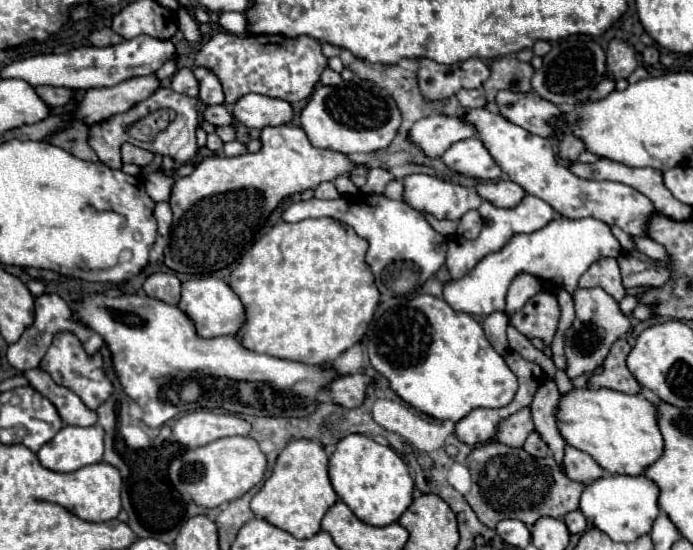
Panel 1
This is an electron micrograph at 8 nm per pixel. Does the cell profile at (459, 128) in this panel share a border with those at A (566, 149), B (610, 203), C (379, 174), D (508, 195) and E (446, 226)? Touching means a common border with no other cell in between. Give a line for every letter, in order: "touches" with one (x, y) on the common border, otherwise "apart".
A: apart
B: touches (470, 122)
C: apart
D: apart
E: apart

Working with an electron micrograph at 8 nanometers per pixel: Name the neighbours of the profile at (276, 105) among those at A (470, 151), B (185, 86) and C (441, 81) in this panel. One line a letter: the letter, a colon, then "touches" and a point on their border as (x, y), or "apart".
A: apart
B: apart
C: apart

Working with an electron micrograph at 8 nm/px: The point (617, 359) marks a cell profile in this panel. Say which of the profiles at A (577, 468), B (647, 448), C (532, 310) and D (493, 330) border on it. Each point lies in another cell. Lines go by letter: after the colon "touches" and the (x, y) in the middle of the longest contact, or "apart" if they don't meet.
A: apart
B: touches (614, 390)
C: apart
D: apart

